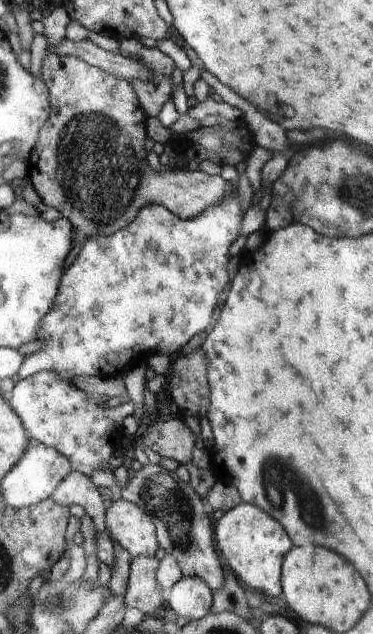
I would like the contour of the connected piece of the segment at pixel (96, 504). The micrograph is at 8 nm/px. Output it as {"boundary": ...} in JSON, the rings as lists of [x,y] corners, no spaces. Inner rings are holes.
{"boundary":[[[70,471],[68,476],[58,485],[52,493],[52,498],[64,506],[78,504],[92,518],[95,529],[99,533],[106,530],[105,512],[107,502],[102,500],[98,492],[98,484],[92,477],[87,477],[80,471]]]}

